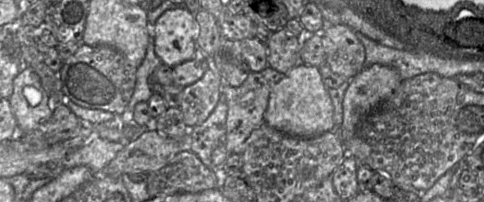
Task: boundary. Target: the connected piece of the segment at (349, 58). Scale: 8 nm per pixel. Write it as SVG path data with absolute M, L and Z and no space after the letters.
M327 25L321 35L325 63L334 73L348 79L364 68L365 48L351 28Z

